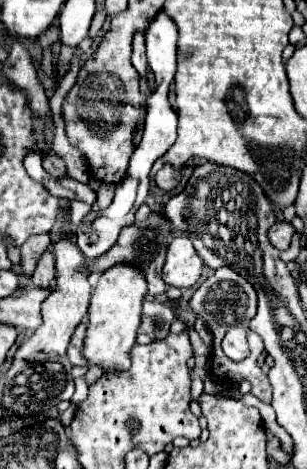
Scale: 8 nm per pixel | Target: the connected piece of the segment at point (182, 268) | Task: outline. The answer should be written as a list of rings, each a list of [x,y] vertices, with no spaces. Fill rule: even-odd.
[[[175,237],[167,251],[163,267],[163,281],[171,287],[189,289],[201,277],[203,261],[195,253],[193,243],[187,237]]]

